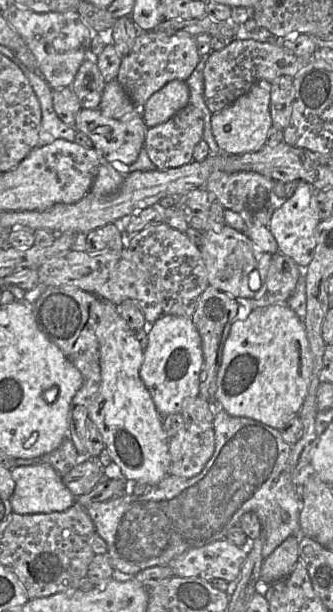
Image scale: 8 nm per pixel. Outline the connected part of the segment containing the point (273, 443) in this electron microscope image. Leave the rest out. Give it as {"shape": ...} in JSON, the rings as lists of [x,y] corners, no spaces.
{"shape":[[[217,405],[213,408],[215,450],[198,475],[192,478],[167,475],[143,495],[125,494],[87,507],[96,533],[106,542],[107,556],[115,570],[135,576],[150,567],[167,566],[172,559],[192,548],[225,538],[227,531],[238,525],[240,517],[247,512],[255,513],[260,521],[263,559],[288,537],[296,537],[299,543],[304,536],[299,523],[303,502],[297,499],[290,477],[292,446],[283,440],[280,431],[275,428],[251,418],[231,416]]]}

